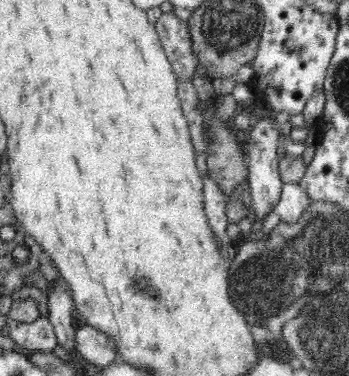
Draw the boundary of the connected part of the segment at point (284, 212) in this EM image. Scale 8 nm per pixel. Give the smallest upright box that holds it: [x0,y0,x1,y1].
[274,184,311,229]

